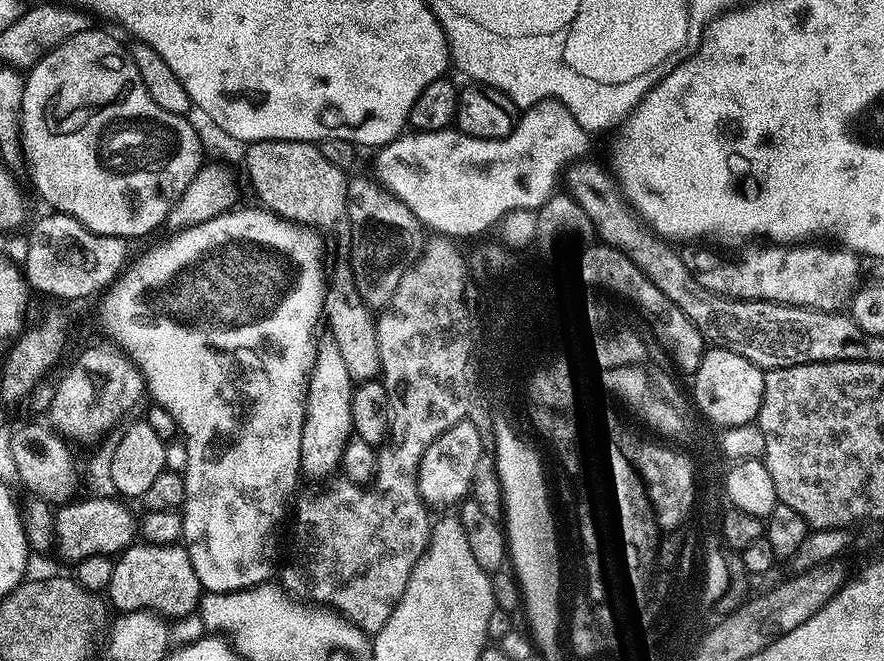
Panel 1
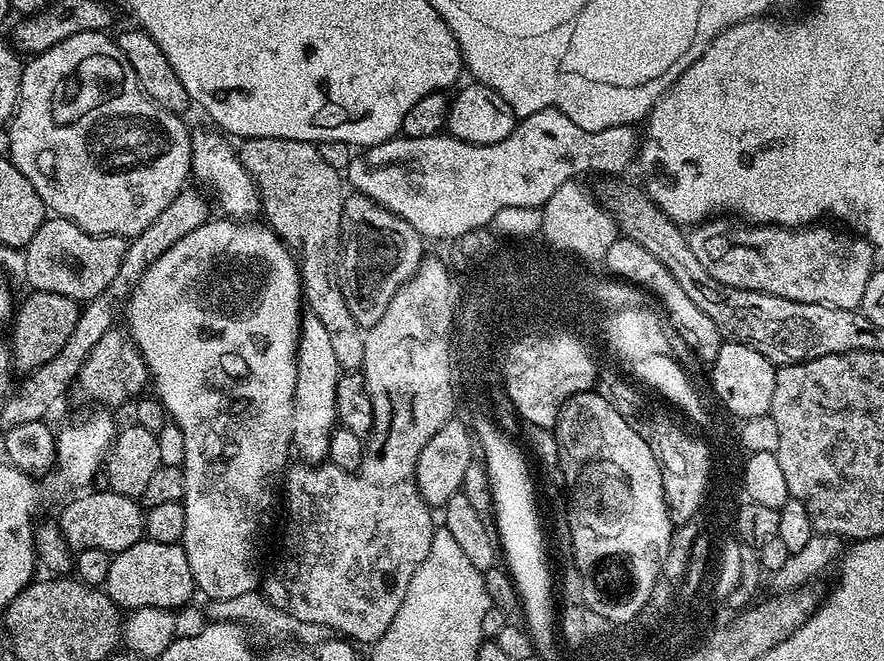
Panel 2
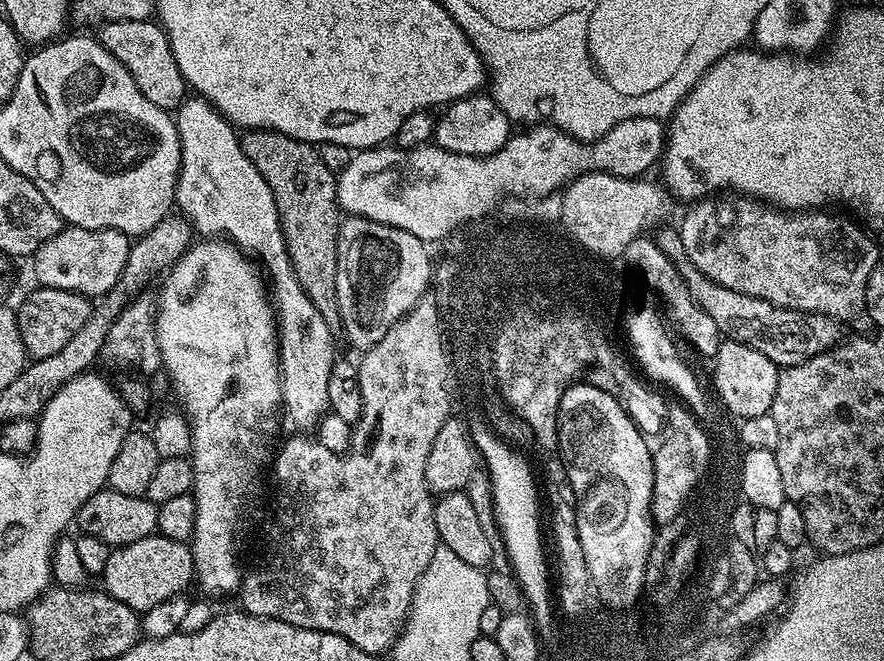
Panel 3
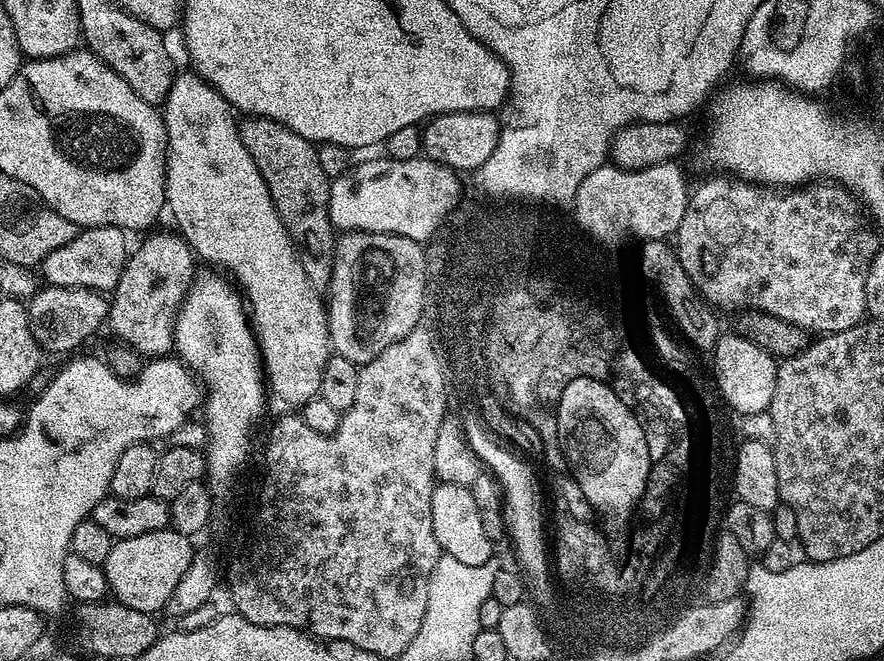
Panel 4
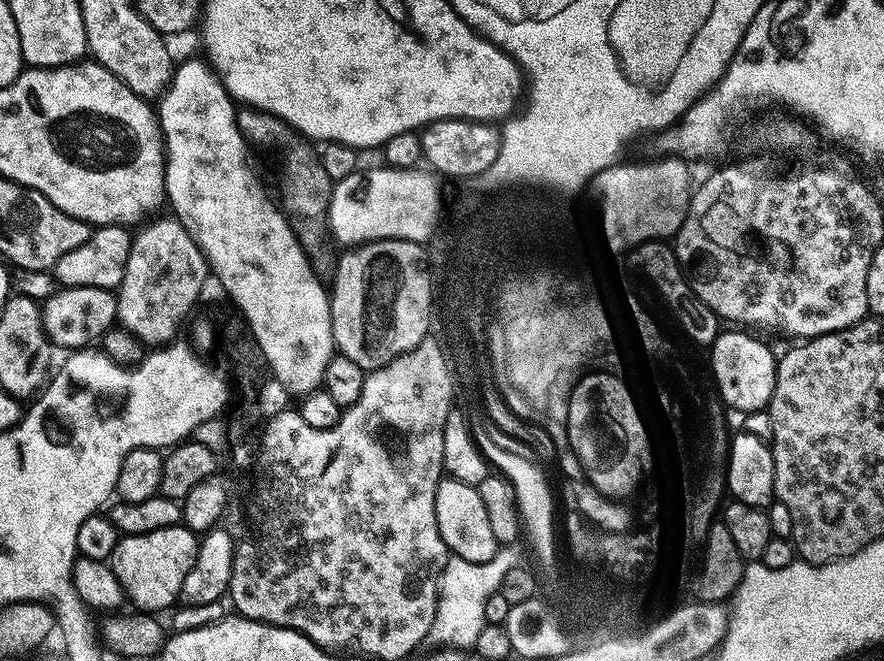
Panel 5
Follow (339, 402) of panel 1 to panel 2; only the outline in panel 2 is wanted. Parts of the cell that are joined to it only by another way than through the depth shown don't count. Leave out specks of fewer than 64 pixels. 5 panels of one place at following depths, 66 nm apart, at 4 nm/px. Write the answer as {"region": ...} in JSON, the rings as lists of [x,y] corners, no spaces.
{"region":[[[305,315],[300,325],[296,358],[296,430],[293,436],[295,451],[301,452],[305,461],[324,462],[329,459],[332,434],[338,427],[340,375],[342,369],[334,354],[334,342],[330,342],[326,326],[322,326],[316,315]]]}

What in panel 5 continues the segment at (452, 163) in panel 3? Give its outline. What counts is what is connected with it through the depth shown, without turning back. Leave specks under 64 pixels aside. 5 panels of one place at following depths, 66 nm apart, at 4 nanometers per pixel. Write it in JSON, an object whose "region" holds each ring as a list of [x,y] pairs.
{"region":[[[379,167],[368,173],[357,170],[335,181],[326,215],[331,239],[333,236],[338,243],[344,244],[342,246],[359,246],[384,239],[427,241],[442,216],[437,177],[428,170],[420,172],[419,167]]]}

